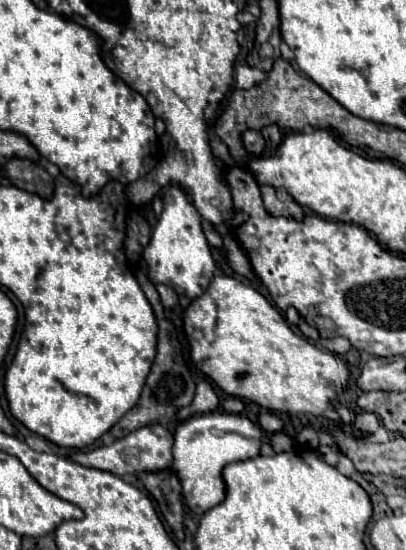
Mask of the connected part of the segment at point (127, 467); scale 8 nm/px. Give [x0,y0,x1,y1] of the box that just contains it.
[68,425,172,475]

